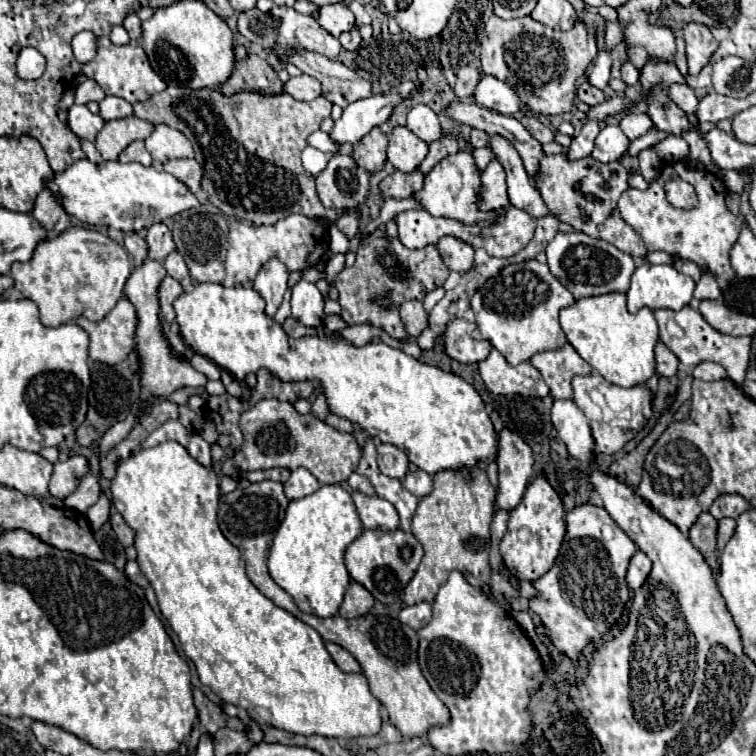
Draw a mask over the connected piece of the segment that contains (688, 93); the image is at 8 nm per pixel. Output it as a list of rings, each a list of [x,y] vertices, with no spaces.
[[[672,84],[668,86],[668,94],[670,98],[686,112],[686,114],[696,114],[696,104],[698,98],[694,96],[694,90],[686,84]]]

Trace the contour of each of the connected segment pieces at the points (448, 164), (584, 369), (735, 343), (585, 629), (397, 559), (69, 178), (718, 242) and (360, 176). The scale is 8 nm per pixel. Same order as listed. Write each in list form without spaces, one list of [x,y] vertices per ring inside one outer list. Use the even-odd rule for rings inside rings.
[[[462,150],[462,152],[448,154],[446,158],[442,158],[426,174],[424,186],[420,190],[416,190],[412,196],[432,216],[452,218],[452,220],[458,220],[462,224],[494,224],[502,216],[502,210],[496,210],[496,212],[480,210],[480,206],[478,206],[480,188],[482,188],[482,184],[480,184],[480,170],[476,168],[472,154]]]
[[[566,344],[560,350],[548,350],[532,356],[532,366],[540,370],[542,378],[550,386],[552,398],[572,398],[572,378],[592,374],[592,366],[584,362],[578,352]]]
[[[684,306],[682,310],[674,312],[674,310],[654,310],[656,322],[660,326],[660,340],[678,356],[678,360],[686,366],[696,366],[704,360],[710,362],[718,362],[726,368],[728,378],[736,384],[744,382],[746,376],[746,368],[748,368],[748,356],[750,356],[750,344],[752,338],[750,336],[728,336],[728,334],[720,334],[718,330],[714,330],[700,312],[692,310],[690,306]],[[668,324],[674,324],[676,328],[670,328]]]
[[[590,502],[574,506],[572,510],[566,510],[564,522],[566,522],[566,534],[564,534],[560,554],[554,566],[534,582],[536,596],[530,598],[530,608],[540,616],[542,624],[548,628],[552,644],[558,648],[558,652],[570,658],[572,662],[578,662],[582,650],[590,642],[600,640],[622,618],[622,612],[630,600],[626,570],[628,570],[630,558],[636,552],[636,544],[616,526],[616,522],[610,518],[610,514],[604,508],[594,506]]]
[[[364,530],[346,550],[344,562],[350,576],[362,584],[372,596],[384,604],[392,604],[398,596],[402,596],[406,584],[412,580],[418,564],[422,560],[422,544],[402,530],[380,532],[380,530]]]
[[[82,158],[68,164],[64,172],[56,172],[52,178],[46,178],[44,184],[70,218],[88,226],[108,226],[122,232],[148,228],[154,222],[166,220],[200,204],[198,198],[172,174],[156,170],[154,166],[146,168],[136,162],[122,164],[104,160],[94,164],[88,158]]]
[[[688,162],[664,164],[658,176],[648,182],[646,190],[628,188],[628,192],[622,192],[618,200],[618,210],[620,210],[620,218],[626,224],[630,224],[636,230],[636,234],[644,240],[648,252],[662,250],[668,252],[670,256],[692,260],[700,268],[712,270],[716,278],[724,278],[724,280],[734,278],[734,270],[730,268],[730,248],[738,240],[742,218],[734,216],[726,208],[726,186],[712,172],[698,170]],[[672,174],[678,174],[696,188],[698,206],[694,210],[676,210],[670,202],[666,202],[664,182]]]
[[[332,154],[326,168],[316,176],[316,190],[326,208],[360,210],[368,198],[368,172],[352,156]]]

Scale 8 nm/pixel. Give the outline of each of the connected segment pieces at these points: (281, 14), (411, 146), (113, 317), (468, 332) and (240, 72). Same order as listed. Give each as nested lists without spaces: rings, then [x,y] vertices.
[[[274,6],[270,14],[274,18],[280,42],[276,54],[282,54],[292,48],[292,50],[314,50],[330,60],[338,58],[342,44],[338,42],[338,38],[326,32],[316,22],[314,16],[300,14],[290,6]]]
[[[396,126],[390,134],[388,162],[400,172],[412,172],[428,154],[428,144],[406,126]]]
[[[122,296],[110,314],[100,322],[90,322],[84,316],[76,320],[90,336],[90,358],[104,364],[118,364],[134,350],[136,334],[136,308]]]
[[[462,318],[452,320],[444,332],[446,354],[462,364],[482,362],[490,354],[492,344],[488,340],[474,340],[472,338],[474,330],[476,326],[472,322],[466,322]]]
[[[236,46],[236,66],[232,76],[218,88],[222,94],[232,96],[236,92],[260,92],[260,94],[280,94],[282,82],[276,70],[262,60],[258,54],[244,46]]]

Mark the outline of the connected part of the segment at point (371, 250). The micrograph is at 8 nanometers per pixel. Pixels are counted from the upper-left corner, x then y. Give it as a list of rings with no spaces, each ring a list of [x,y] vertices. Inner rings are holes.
[[[380,230],[364,234],[356,250],[356,262],[350,268],[344,268],[336,278],[336,288],[340,292],[340,316],[348,326],[354,324],[372,324],[386,330],[392,338],[406,338],[404,324],[400,320],[398,308],[404,300],[422,300],[428,292],[442,286],[450,270],[440,258],[436,246],[424,246],[422,250],[408,250],[398,238],[388,240]],[[378,296],[388,296],[390,306],[382,306]]]

